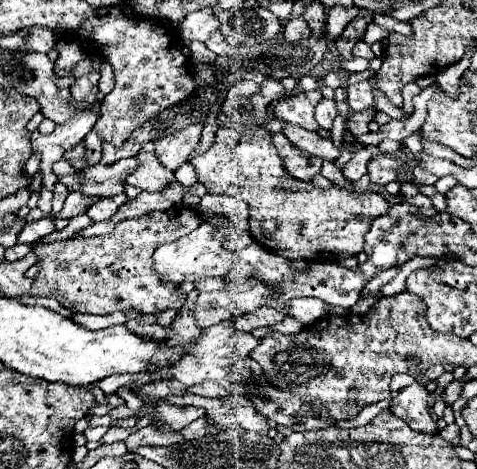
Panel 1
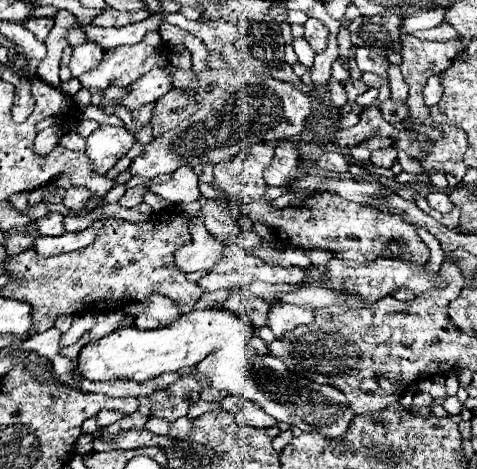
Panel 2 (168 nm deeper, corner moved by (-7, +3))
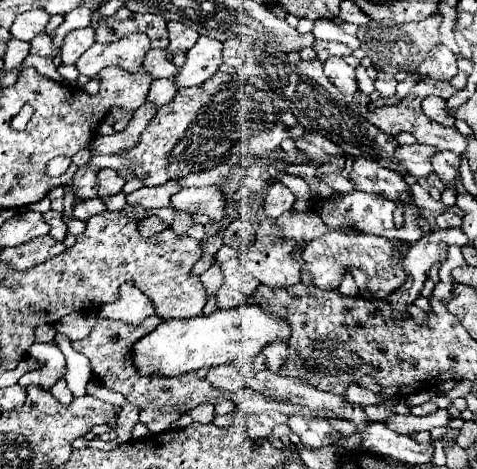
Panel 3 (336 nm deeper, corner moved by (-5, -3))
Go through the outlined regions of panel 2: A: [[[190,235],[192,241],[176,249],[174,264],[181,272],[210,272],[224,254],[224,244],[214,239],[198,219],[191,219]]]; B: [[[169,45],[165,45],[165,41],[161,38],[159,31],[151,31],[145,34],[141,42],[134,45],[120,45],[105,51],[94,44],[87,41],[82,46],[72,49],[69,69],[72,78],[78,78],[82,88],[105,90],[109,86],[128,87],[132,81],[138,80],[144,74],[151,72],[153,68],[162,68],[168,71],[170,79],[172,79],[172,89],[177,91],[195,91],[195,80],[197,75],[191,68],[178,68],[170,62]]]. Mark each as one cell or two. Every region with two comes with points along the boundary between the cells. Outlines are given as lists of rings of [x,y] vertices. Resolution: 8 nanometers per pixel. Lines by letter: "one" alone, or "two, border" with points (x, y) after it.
A: one
B: two, border (105, 51), (98, 66), (88, 72), (84, 72), (79, 78)

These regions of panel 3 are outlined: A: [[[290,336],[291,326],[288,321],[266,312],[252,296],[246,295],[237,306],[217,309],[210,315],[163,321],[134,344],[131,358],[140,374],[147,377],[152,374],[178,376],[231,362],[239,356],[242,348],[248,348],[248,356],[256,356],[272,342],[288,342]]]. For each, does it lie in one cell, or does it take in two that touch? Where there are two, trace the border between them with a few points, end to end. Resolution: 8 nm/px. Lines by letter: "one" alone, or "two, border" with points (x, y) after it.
A: one

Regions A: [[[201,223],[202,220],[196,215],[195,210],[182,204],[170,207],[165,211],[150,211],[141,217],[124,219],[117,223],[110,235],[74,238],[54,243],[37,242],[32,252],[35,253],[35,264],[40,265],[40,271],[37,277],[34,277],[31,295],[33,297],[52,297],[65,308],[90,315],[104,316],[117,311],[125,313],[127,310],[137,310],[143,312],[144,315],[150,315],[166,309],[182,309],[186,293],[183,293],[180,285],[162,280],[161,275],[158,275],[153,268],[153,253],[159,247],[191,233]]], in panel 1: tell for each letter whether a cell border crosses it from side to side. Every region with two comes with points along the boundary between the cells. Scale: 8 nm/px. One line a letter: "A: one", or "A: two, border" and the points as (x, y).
A: one

